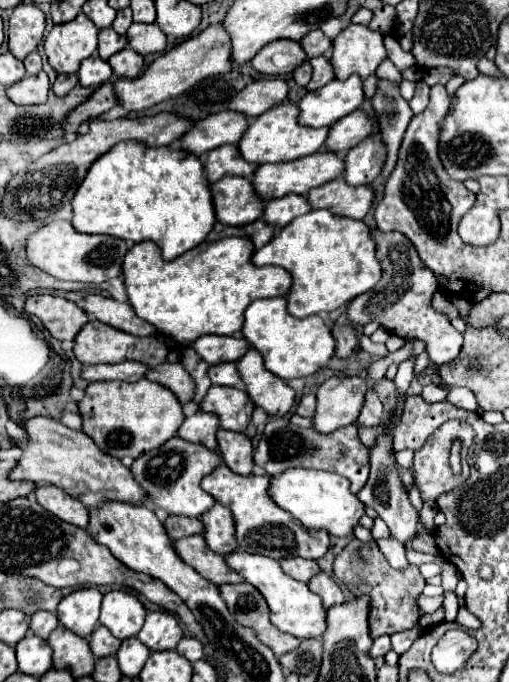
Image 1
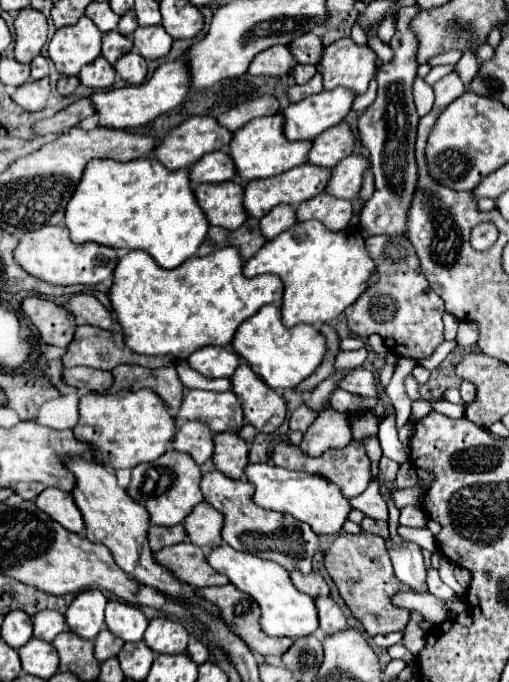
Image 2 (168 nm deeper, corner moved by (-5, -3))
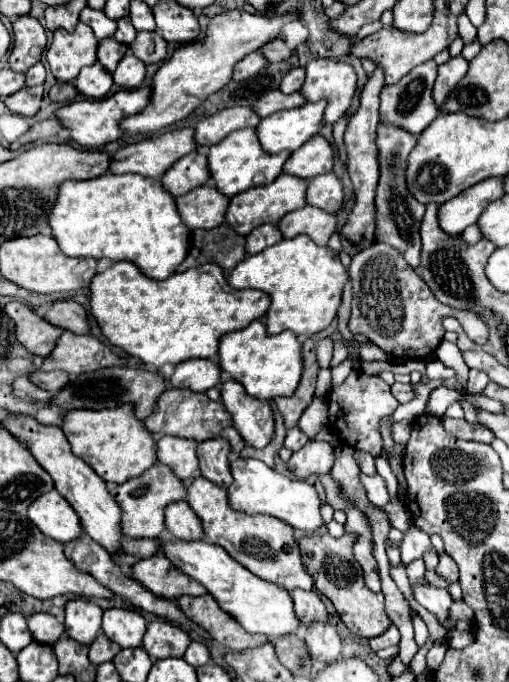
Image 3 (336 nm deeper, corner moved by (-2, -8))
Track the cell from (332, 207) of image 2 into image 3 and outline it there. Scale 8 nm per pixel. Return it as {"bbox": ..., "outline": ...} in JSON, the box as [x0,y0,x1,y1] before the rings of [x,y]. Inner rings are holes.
{"bbox":[278,206,336,246],"outline":[[[304,206],[300,210],[286,214],[280,220],[278,230],[282,232],[284,238],[294,238],[298,234],[306,234],[318,246],[326,246],[328,238],[336,230],[336,214],[326,214],[314,206]]]}

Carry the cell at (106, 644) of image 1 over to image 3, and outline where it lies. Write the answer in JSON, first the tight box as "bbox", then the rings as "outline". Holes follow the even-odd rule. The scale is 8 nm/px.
{"bbox":[88,632,122,666],"outline":[[[102,632],[96,636],[96,640],[90,644],[90,654],[88,654],[88,658],[90,658],[90,662],[94,664],[94,666],[100,666],[100,664],[104,664],[104,662],[110,662],[116,654],[118,654],[118,650],[122,650],[118,644],[114,644],[112,640],[108,640]]]}

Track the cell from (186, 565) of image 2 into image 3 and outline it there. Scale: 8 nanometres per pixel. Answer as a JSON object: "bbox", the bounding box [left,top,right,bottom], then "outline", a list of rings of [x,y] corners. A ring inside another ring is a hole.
{"bbox":[132,554,206,600],"outline":[[[154,554],[146,560],[138,560],[132,566],[132,578],[140,582],[148,592],[154,592],[156,596],[176,600],[178,596],[190,594],[190,596],[202,596],[206,590],[178,572],[172,562],[166,556]]]}

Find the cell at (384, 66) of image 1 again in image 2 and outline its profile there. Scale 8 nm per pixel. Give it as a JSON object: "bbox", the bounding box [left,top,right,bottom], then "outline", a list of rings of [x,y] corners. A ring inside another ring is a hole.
{"bbox":[367,26,393,64],"outline":[[[374,26],[369,32],[369,38],[367,40],[368,46],[377,53],[378,59],[381,64],[388,63],[393,59],[393,52],[390,47],[381,42],[378,37],[377,31],[379,26]]]}

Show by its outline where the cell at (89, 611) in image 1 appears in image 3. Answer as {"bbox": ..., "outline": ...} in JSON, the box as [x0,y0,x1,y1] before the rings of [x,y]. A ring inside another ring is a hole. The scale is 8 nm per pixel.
{"bbox":[64,598,102,646],"outline":[[[74,598],[66,602],[64,610],[66,610],[64,618],[66,636],[86,646],[92,644],[102,626],[102,608],[86,598]]]}

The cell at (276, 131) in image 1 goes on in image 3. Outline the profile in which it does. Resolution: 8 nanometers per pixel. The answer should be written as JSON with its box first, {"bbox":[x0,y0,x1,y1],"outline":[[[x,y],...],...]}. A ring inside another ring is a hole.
{"bbox":[208,128,290,198],"outline":[[[242,128],[238,132],[232,132],[230,136],[226,136],[226,140],[208,148],[208,170],[210,170],[210,178],[214,180],[218,192],[232,198],[240,192],[250,190],[252,186],[270,184],[282,172],[282,166],[288,160],[288,156],[290,156],[290,152],[266,154],[258,142],[256,130]]]}

